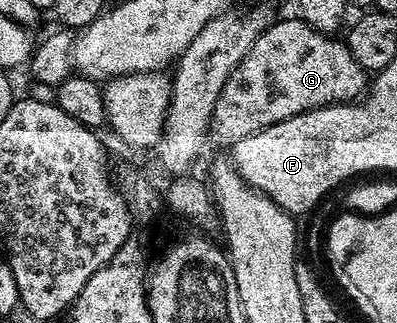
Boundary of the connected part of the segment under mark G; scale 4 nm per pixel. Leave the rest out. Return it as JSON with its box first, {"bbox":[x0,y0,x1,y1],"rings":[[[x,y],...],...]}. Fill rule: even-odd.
{"bbox":[209,17,369,147],"rings":[[[295,17],[279,21],[276,25],[275,22],[268,24],[245,59],[229,75],[211,116],[209,133],[213,141],[215,137],[217,144],[234,147],[241,139],[257,131],[265,131],[265,127],[273,127],[273,123],[281,123],[293,115],[301,115],[323,105],[346,105],[364,96],[369,85],[368,70],[363,69],[357,59],[353,59],[346,43],[317,31],[309,22]]]}

